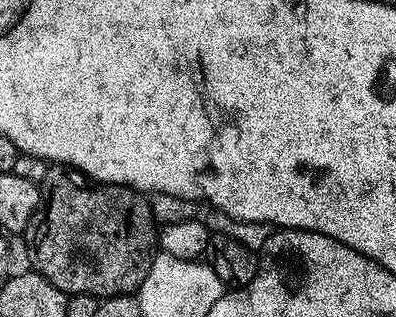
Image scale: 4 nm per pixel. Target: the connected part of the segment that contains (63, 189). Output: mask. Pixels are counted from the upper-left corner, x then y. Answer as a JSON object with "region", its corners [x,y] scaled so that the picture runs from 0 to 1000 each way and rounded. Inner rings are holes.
{"region":[[[136,517],[124,527],[101,577],[106,603],[106,647],[96,653],[86,697],[76,703],[71,754],[76,751],[76,826],[83,861],[111,871],[141,909],[152,909],[172,934],[182,927],[220,927],[250,946],[303,940],[336,931],[364,896],[364,871],[374,871],[374,845],[384,845],[384,820],[394,798],[394,703],[379,666],[379,631],[366,609],[336,599],[331,587],[280,587],[275,580],[240,580],[215,549],[187,533],[184,524]]]}

